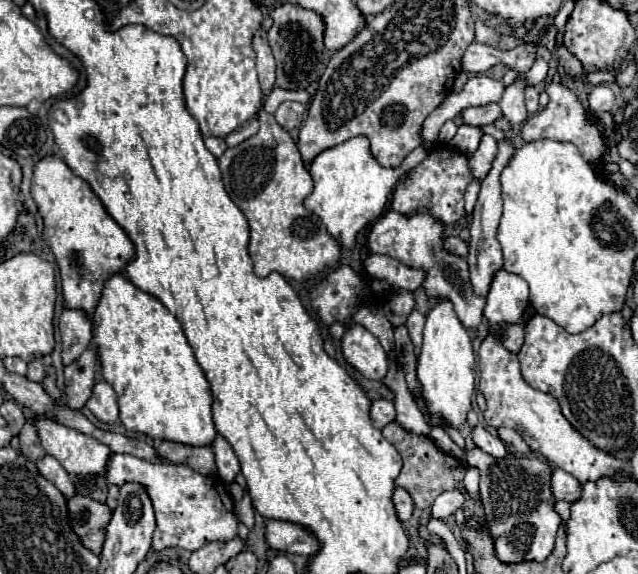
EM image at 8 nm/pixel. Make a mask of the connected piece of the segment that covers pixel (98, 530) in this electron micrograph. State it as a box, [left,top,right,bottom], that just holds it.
[68,495,112,555]

